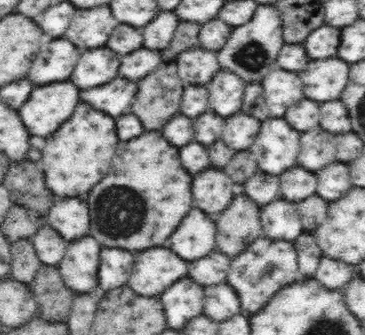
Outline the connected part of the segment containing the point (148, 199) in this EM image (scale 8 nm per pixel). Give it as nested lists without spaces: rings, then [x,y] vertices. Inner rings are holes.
[[[145,132],[131,142],[117,144],[111,170],[93,186],[87,204],[93,220],[89,236],[97,238],[99,244],[129,252],[161,246],[193,208],[191,176],[181,166],[179,148],[171,146],[159,132]]]

